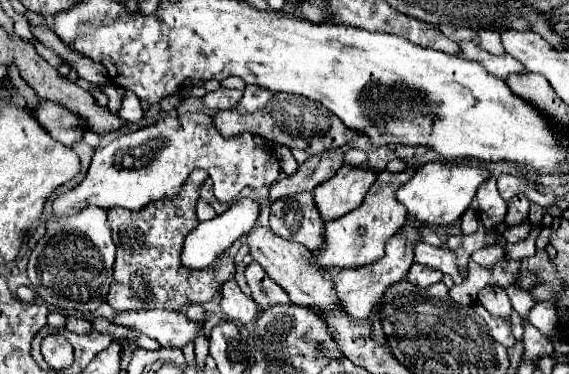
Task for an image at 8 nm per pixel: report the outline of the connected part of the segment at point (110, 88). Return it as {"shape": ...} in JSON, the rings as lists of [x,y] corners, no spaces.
{"shape":[[[106,83],[106,85],[104,85],[104,93],[108,95],[107,107],[110,107],[108,109],[110,109],[112,113],[116,113],[116,114],[118,113],[121,107],[124,91],[125,90],[122,87],[118,87],[116,83]]]}

